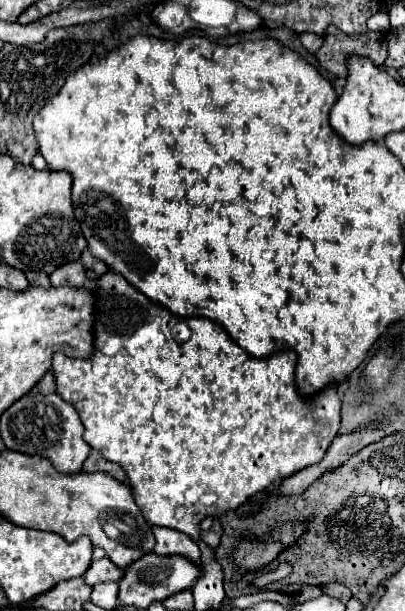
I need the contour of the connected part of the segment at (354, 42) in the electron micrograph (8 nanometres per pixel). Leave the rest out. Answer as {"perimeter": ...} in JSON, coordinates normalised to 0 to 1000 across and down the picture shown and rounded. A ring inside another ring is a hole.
{"perimeter":[[[812,43],[802,56],[802,72],[778,92],[798,111],[807,111],[837,128],[852,128],[862,92],[911,95],[931,111],[941,111],[956,95],[956,62],[931,52],[906,52],[896,59],[857,59],[837,46]]]}

